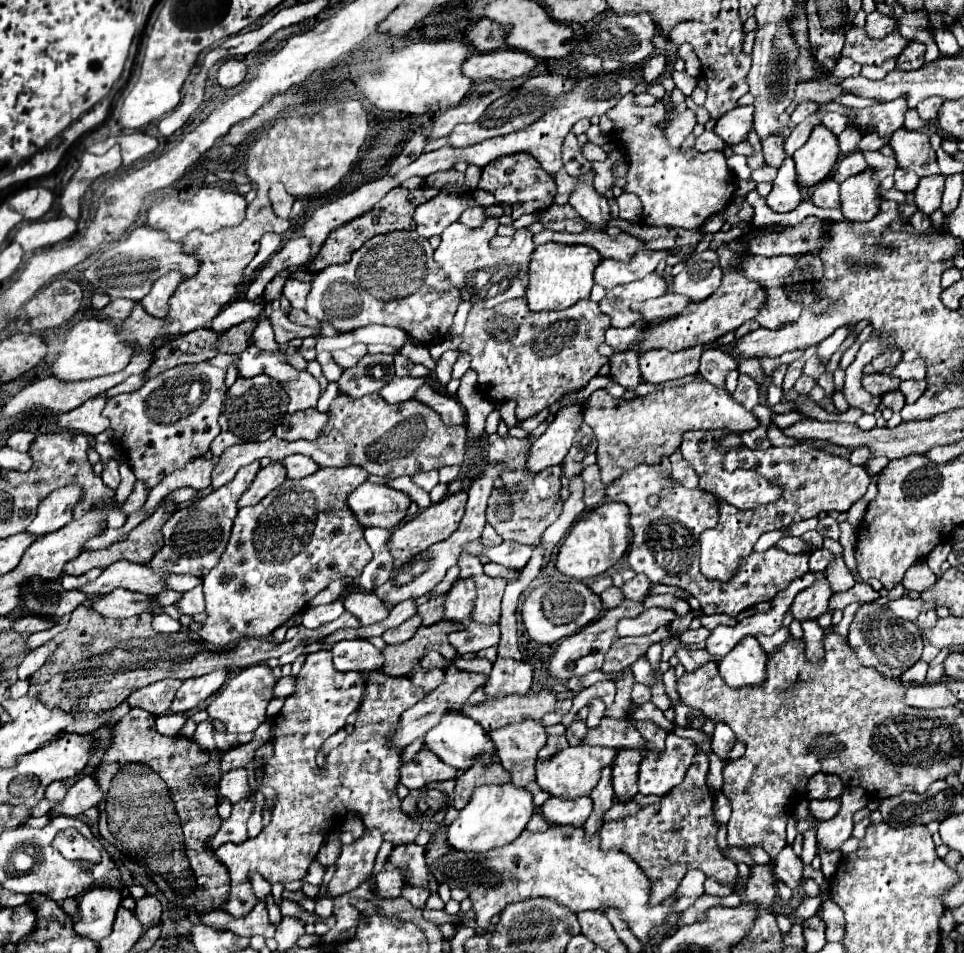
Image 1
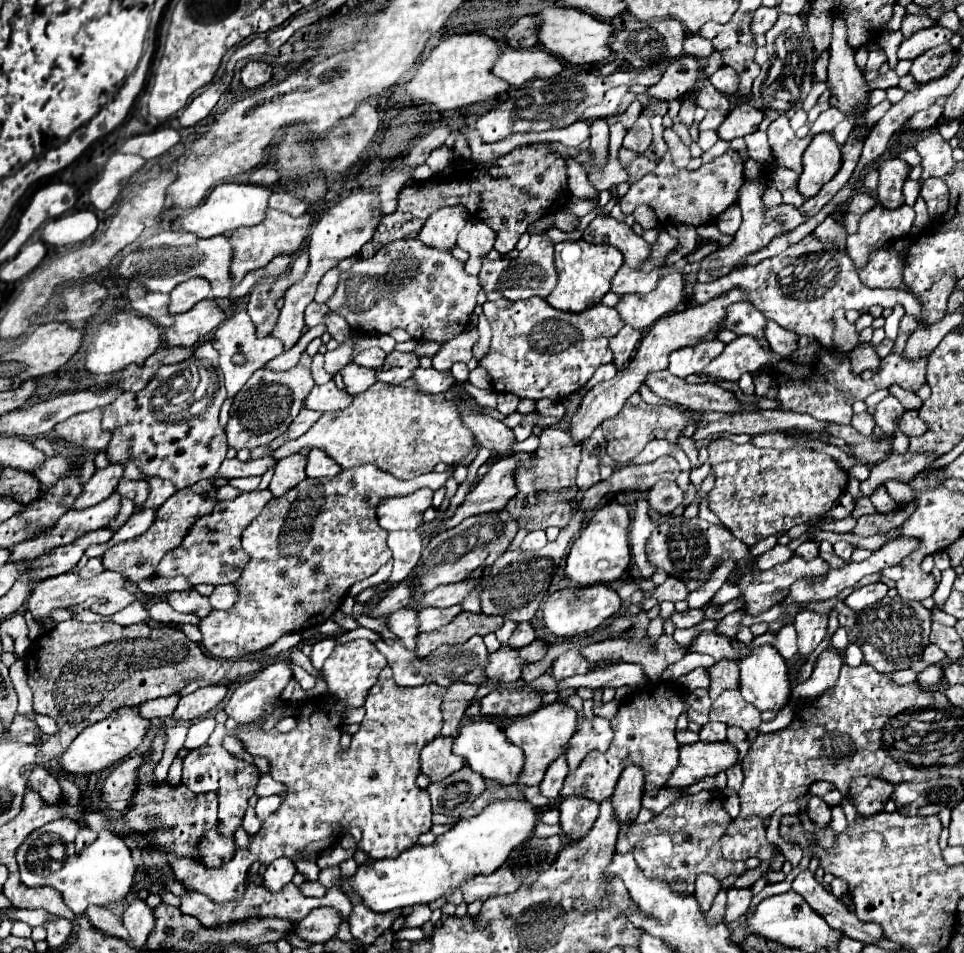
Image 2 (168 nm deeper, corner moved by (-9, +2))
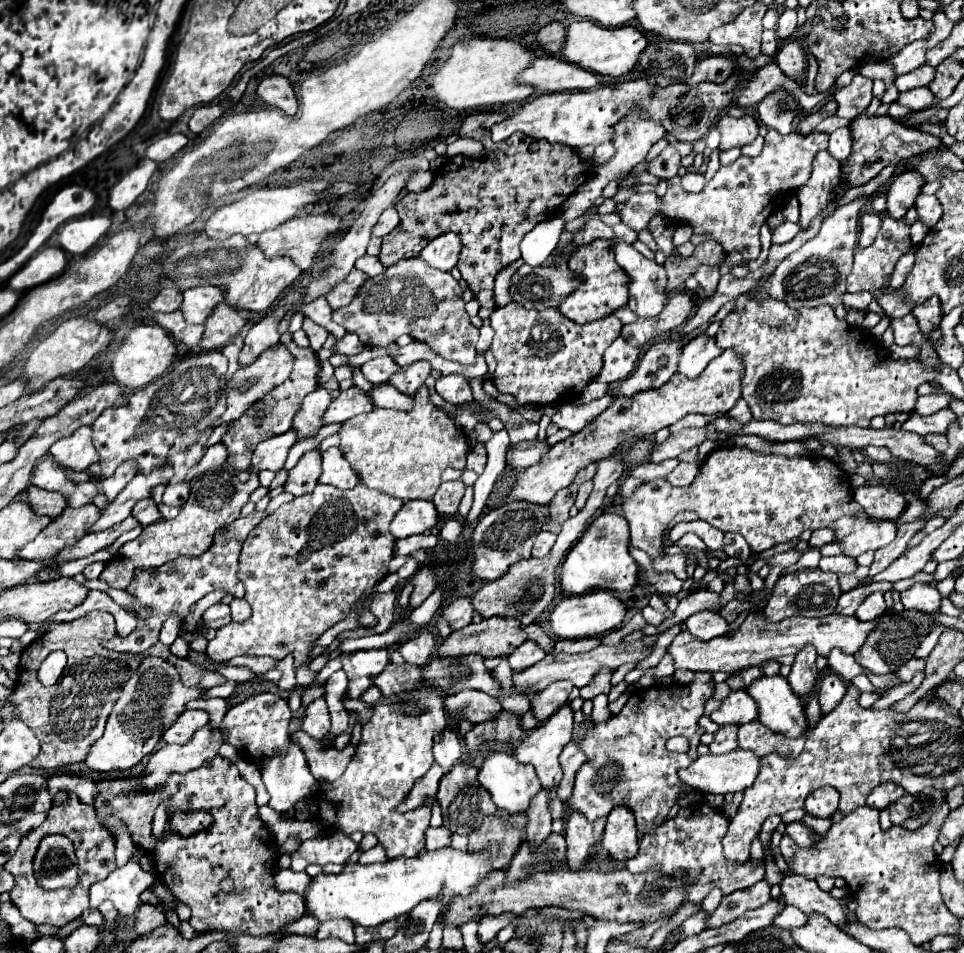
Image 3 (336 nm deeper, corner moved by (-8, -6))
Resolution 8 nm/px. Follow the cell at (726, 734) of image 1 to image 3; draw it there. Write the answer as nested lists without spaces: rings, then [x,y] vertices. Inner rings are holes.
[[[760,722],[744,724],[738,732],[738,746],[752,752],[778,752],[784,758],[796,758],[802,752],[804,736],[792,740],[786,736],[778,736],[772,730],[764,728]]]

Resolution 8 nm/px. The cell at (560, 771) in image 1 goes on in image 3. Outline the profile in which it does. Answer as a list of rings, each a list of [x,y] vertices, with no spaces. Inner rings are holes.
[[[696,672],[690,684],[650,686],[632,692],[618,716],[594,724],[586,734],[582,744],[589,744],[589,749],[581,750],[587,760],[576,774],[576,786],[568,800],[568,808],[582,812],[590,822],[594,822],[606,818],[612,808],[626,804],[634,812],[640,834],[650,834],[654,828],[664,824],[670,808],[682,794],[686,794],[678,770],[688,768],[698,758],[696,748],[704,734],[698,720],[704,714],[704,704],[712,698],[712,692],[714,680],[708,672]],[[674,736],[688,738],[690,750],[686,754],[666,750],[668,738]]]

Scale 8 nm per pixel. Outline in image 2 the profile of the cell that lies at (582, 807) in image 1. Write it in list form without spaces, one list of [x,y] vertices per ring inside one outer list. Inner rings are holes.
[[[567,796],[559,802],[557,808],[561,812],[561,830],[571,840],[579,840],[581,836],[585,836],[599,814],[599,804],[585,796]]]

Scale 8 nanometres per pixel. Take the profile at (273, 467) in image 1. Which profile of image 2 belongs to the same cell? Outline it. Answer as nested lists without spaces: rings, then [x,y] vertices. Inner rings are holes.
[[[289,456],[285,460],[279,460],[275,464],[275,474],[269,484],[269,490],[273,498],[279,498],[289,488],[297,486],[301,480],[305,480],[305,456]]]

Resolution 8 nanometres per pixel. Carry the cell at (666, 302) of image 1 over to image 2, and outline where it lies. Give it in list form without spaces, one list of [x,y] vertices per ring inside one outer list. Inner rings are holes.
[[[805,236],[801,242],[789,246],[775,258],[767,258],[755,266],[741,266],[739,270],[733,270],[729,276],[723,276],[711,284],[697,282],[693,286],[691,300],[695,304],[703,304],[709,298],[713,300],[735,286],[741,286],[747,292],[749,302],[757,306],[757,310],[765,318],[775,320],[779,326],[791,332],[815,336],[819,342],[823,342],[825,348],[833,346],[833,314],[839,308],[867,312],[875,304],[883,308],[901,304],[907,314],[915,316],[921,322],[921,306],[917,304],[917,300],[913,300],[913,296],[909,296],[905,290],[867,288],[865,284],[861,284],[857,270],[853,268],[853,260],[847,254],[839,252],[833,244],[821,244],[811,236]]]

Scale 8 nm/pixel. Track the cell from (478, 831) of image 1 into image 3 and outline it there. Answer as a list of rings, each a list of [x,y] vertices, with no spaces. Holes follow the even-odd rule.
[[[496,846],[488,852],[460,852],[454,848],[442,848],[426,852],[416,858],[396,858],[386,864],[348,864],[342,874],[320,872],[306,888],[304,904],[306,912],[320,922],[332,918],[346,918],[360,926],[378,926],[396,916],[408,914],[418,902],[428,898],[444,896],[444,906],[450,904],[452,896],[468,896],[476,884],[492,872],[492,856]]]

